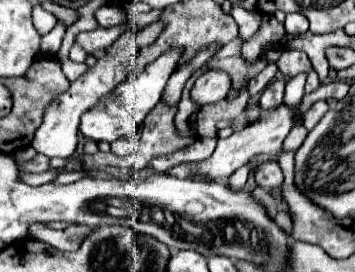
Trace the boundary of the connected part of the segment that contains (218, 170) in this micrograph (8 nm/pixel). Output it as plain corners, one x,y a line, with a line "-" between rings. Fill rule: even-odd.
279,106
277,110
271,110
271,112
261,112
259,122
245,126
239,132
233,132
229,138
219,138
215,152
207,160
177,164
175,168
167,170
167,174
175,176
175,178
183,178
183,180
189,180
193,176
209,178
209,180
227,180
237,168
247,164
249,160
253,160
257,154
261,154
261,158
265,158
265,160
277,160
277,156
283,150
283,140
291,128
293,128
293,116
287,106

